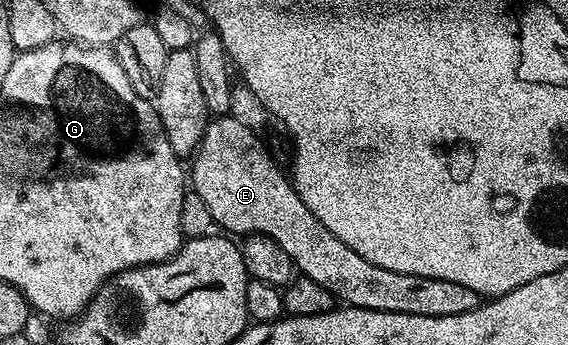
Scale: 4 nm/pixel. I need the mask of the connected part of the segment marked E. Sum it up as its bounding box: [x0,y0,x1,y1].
[188,115,480,317]

